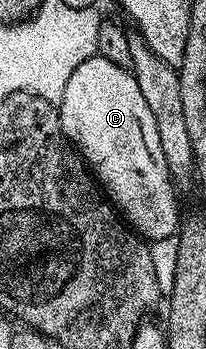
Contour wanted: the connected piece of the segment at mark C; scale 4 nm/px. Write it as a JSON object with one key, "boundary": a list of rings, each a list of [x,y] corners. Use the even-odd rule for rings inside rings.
{"boundary":[[[88,57],[83,63],[79,63],[79,67],[75,67],[75,75],[67,79],[59,112],[61,129],[65,136],[83,158],[92,176],[107,194],[108,200],[119,210],[120,216],[146,242],[152,243],[174,236],[179,229],[177,197],[173,194],[175,185],[169,175],[167,159],[163,159],[163,147],[159,131],[155,131],[155,119],[151,116],[151,110],[147,107],[142,93],[139,92],[139,83],[134,79],[132,72],[102,57]]]}

